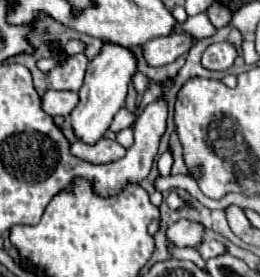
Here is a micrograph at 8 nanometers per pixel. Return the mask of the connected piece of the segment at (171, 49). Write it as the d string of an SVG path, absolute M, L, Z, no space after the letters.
M171 33L169 37L157 37L153 41L147 41L145 45L141 45L141 51L149 67L163 67L183 57L191 49L191 45L193 43L189 35Z

